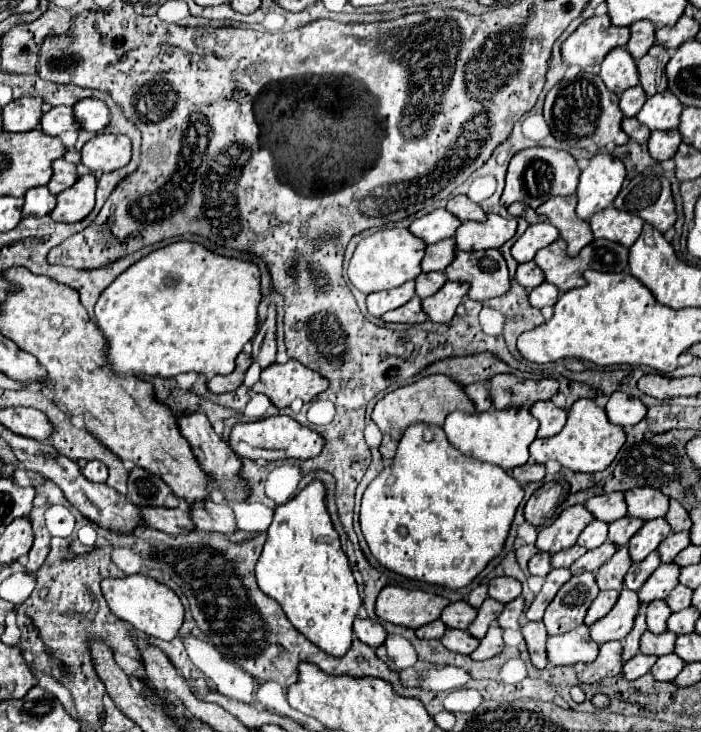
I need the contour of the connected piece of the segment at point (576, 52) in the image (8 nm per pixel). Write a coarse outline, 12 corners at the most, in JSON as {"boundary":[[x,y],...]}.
{"boundary":[[587,18],[561,46],[565,64],[601,64],[629,28]]}

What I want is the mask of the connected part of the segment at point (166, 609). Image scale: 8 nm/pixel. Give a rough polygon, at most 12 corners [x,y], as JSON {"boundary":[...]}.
{"boundary":[[141,576],[105,578],[111,612],[159,640],[173,640],[183,604]]}

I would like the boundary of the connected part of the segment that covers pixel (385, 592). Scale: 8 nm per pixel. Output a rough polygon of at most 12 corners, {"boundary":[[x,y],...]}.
{"boundary":[[385,586],[381,620],[417,630],[437,620],[449,600]]}

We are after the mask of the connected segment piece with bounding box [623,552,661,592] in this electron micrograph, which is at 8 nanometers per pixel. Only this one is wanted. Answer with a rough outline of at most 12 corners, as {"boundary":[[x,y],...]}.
{"boundary":[[659,552],[633,564],[623,580],[625,588],[637,592],[657,570]]}

